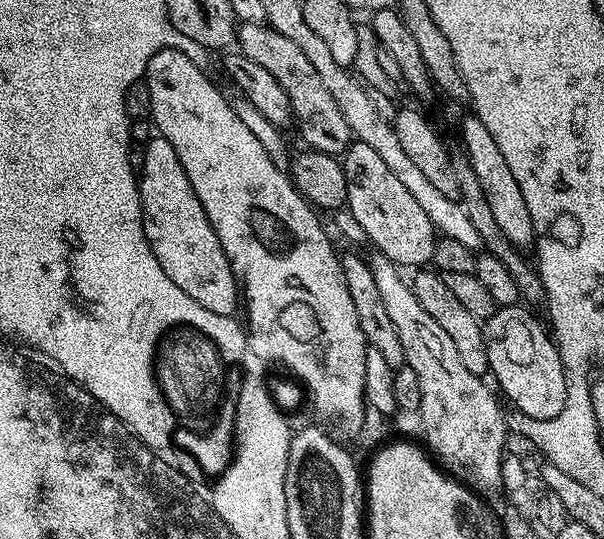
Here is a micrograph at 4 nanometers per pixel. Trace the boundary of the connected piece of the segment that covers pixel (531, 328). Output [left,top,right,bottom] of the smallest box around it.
[482,304,567,421]

